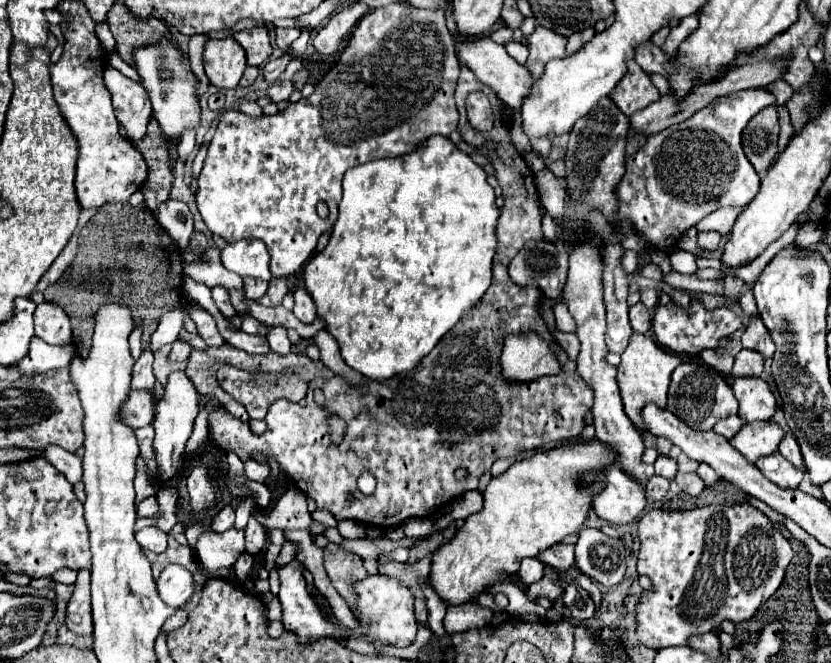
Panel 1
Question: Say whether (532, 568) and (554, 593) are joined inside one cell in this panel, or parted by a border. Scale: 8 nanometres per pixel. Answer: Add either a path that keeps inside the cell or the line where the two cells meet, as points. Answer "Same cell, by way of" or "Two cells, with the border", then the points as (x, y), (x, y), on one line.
Two cells, with the border (527, 586), (529, 586), (531, 583), (535, 583), (535, 581), (538, 581), (543, 576), (544, 565)

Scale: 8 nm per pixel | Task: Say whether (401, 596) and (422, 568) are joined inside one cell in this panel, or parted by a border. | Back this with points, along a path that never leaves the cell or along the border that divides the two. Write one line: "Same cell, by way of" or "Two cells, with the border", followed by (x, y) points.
Two cells, with the border (379, 574), (396, 579), (398, 583), (401, 583), (412, 592), (414, 597), (414, 614), (418, 622)

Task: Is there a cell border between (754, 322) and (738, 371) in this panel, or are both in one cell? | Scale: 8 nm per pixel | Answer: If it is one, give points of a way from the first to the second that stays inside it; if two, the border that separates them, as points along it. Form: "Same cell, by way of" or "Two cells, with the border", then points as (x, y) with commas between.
Two cells, with the border (744, 348), (752, 349), (753, 351), (758, 351), (759, 353), (761, 353), (761, 355), (763, 355), (764, 358), (766, 358)

